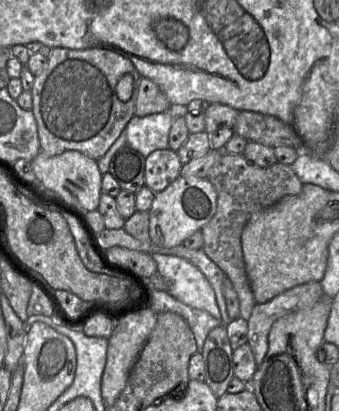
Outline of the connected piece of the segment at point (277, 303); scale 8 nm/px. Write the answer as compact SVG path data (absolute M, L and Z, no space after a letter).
M308 282L253 307L247 320L247 344L252 349L257 366L267 353L268 334L274 322L288 314L313 307L323 294L320 282Z

